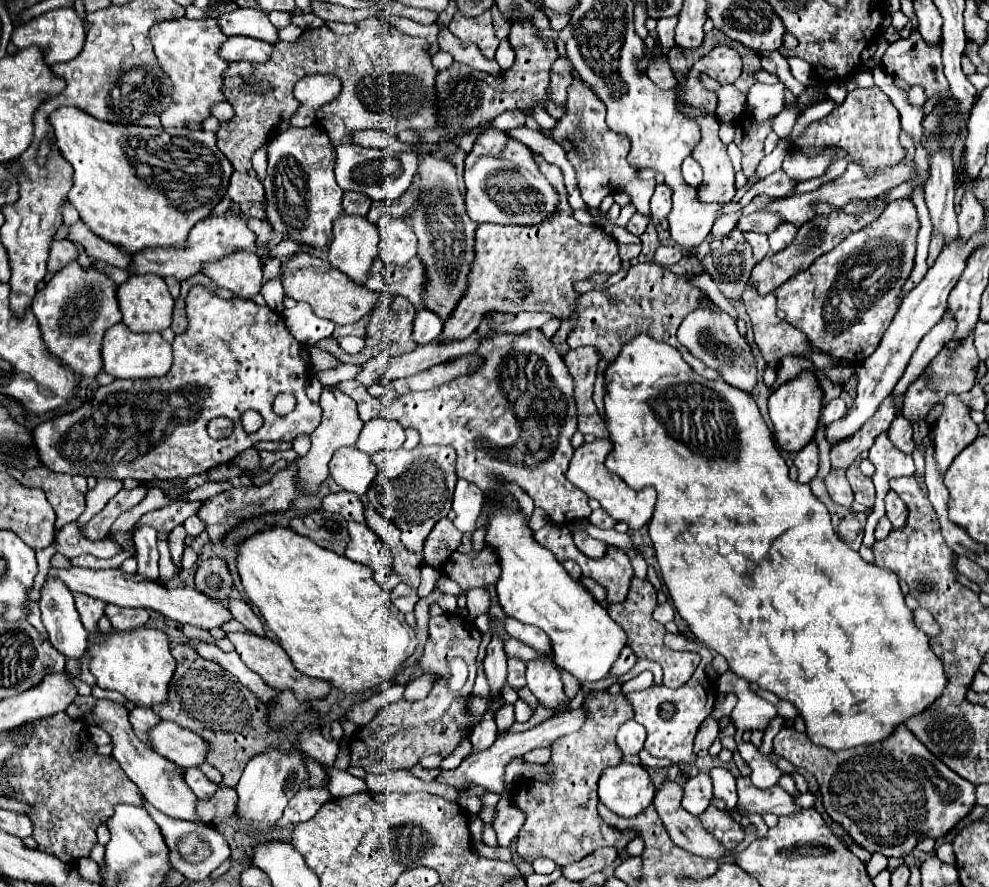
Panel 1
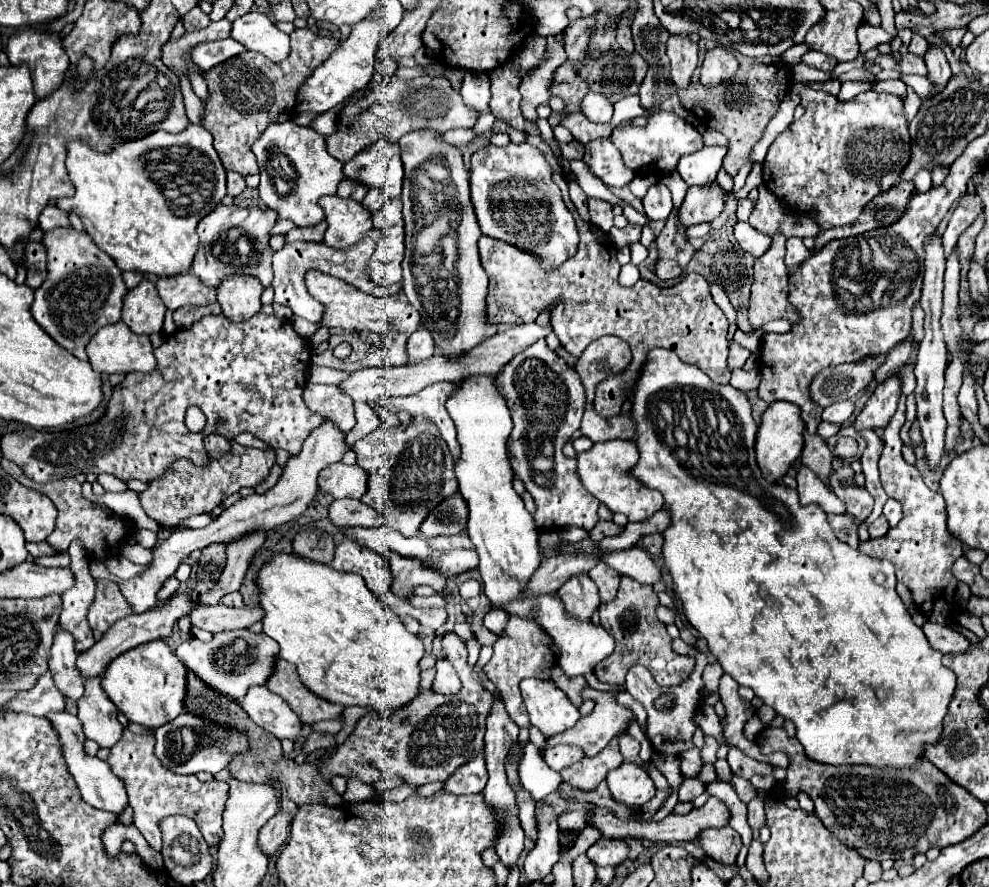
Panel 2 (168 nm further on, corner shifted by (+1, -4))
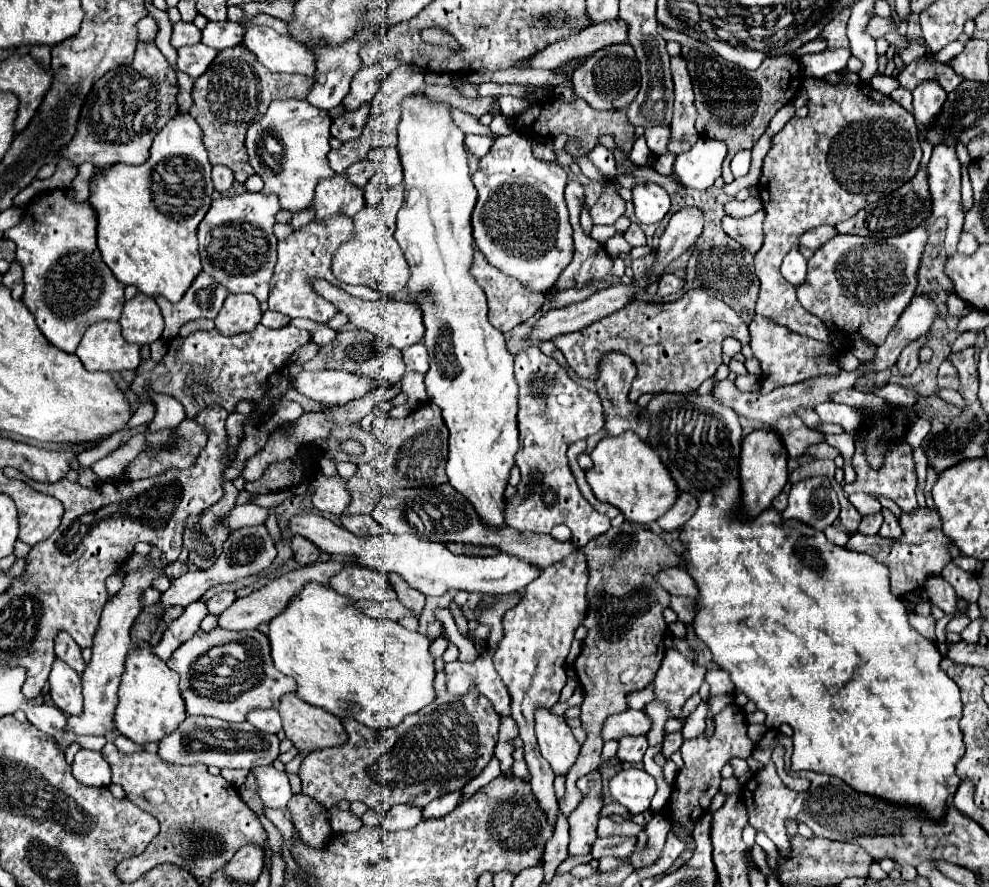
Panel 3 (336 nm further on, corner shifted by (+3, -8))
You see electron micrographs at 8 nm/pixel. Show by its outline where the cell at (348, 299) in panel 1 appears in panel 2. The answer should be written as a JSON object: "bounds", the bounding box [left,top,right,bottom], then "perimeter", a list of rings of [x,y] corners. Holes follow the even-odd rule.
{"bounds":[305,269,421,333],"perimeter":[[[315,269],[305,273],[305,285],[307,285],[307,291],[321,305],[325,305],[321,325],[327,329],[341,327],[347,331],[377,331],[377,333],[385,333],[389,329],[401,329],[405,333],[413,333],[421,321],[419,313],[405,299],[401,301],[397,297],[373,297],[337,277],[325,275]]]}

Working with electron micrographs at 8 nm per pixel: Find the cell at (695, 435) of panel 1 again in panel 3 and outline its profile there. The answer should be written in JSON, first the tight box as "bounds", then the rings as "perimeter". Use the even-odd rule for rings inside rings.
{"bounds":[647,393,965,821],"perimeter":[[[659,393],[653,395],[653,399],[647,405],[649,417],[651,417],[651,435],[649,443],[657,449],[663,463],[669,467],[673,479],[677,481],[679,491],[687,491],[691,495],[697,495],[699,509],[697,513],[685,523],[681,531],[681,543],[685,545],[685,557],[687,557],[687,573],[697,581],[699,597],[697,597],[697,617],[695,617],[695,633],[697,637],[707,643],[707,647],[713,653],[713,661],[725,669],[731,675],[731,681],[735,683],[737,691],[745,693],[751,701],[755,701],[757,709],[767,713],[765,725],[767,727],[779,727],[781,723],[791,725],[793,731],[793,755],[791,755],[791,771],[815,771],[829,777],[839,777],[845,781],[851,789],[857,793],[867,793],[871,797],[879,797],[893,805],[903,807],[915,807],[921,811],[921,817],[929,821],[941,821],[947,813],[947,807],[951,805],[951,799],[961,783],[959,775],[955,773],[957,761],[965,753],[959,719],[961,719],[961,699],[959,699],[959,687],[957,683],[939,669],[941,653],[933,645],[931,639],[925,639],[921,633],[917,633],[909,625],[909,613],[907,607],[901,603],[899,597],[895,597],[889,589],[889,571],[885,565],[873,561],[871,557],[847,551],[839,545],[827,543],[827,537],[821,531],[815,531],[813,527],[807,527],[799,521],[781,521],[779,511],[765,511],[759,517],[755,517],[751,523],[741,521],[735,515],[735,507],[739,503],[741,487],[739,487],[739,451],[741,451],[741,425],[739,417],[733,409],[723,407],[713,395],[677,395],[677,393]]]}

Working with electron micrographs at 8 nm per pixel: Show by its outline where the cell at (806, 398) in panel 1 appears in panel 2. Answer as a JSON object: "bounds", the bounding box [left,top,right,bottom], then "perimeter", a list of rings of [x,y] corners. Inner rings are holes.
{"bounds":[757,401,805,481],"perimeter":[[[777,401],[767,407],[761,417],[759,433],[757,433],[757,463],[767,481],[779,481],[787,469],[801,457],[803,449],[803,431],[805,425],[801,421],[801,409],[797,405],[789,405],[789,401]]]}

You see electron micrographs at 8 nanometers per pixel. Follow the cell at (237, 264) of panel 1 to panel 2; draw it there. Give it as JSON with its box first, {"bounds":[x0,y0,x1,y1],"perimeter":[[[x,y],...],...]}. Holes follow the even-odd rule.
{"bounds":[217,275,263,321],"perimeter":[[[237,275],[225,277],[217,287],[217,301],[223,309],[223,315],[231,321],[251,319],[261,309],[261,293],[263,285],[257,277]]]}

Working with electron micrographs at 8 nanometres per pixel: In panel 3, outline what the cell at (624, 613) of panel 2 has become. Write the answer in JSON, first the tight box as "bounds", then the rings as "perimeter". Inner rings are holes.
{"bounds":[559,523,683,817],"perimeter":[[[631,523],[611,527],[607,533],[591,539],[583,551],[589,565],[587,617],[581,621],[587,627],[587,637],[583,639],[583,649],[575,659],[573,669],[585,693],[581,723],[589,735],[581,747],[577,763],[567,773],[567,793],[559,799],[565,817],[569,817],[575,805],[583,799],[575,781],[603,765],[603,721],[613,713],[627,711],[627,695],[645,689],[663,661],[663,639],[667,633],[663,609],[669,607],[671,595],[659,585],[659,581],[655,581],[655,573],[667,567],[683,567],[683,555],[671,551],[655,533]]]}

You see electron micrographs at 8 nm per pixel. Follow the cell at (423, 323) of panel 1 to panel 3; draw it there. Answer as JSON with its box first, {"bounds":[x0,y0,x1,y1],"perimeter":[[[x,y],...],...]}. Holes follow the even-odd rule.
{"bounds":[401,343,429,373],"perimeter":[[[415,343],[407,349],[403,349],[401,353],[403,353],[403,363],[407,365],[407,369],[417,371],[417,373],[427,373],[429,357],[427,357],[427,349],[423,343]]]}

